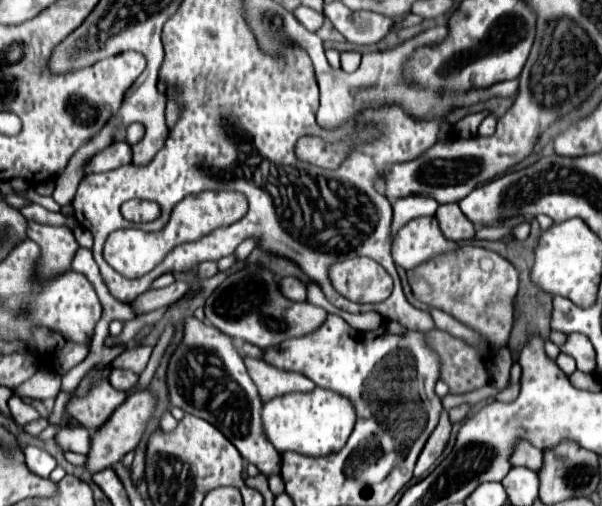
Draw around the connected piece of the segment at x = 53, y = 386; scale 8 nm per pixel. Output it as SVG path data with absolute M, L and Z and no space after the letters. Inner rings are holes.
M36 371L28 381L16 387L18 397L32 399L54 399L60 391L60 379L42 379L42 371Z

